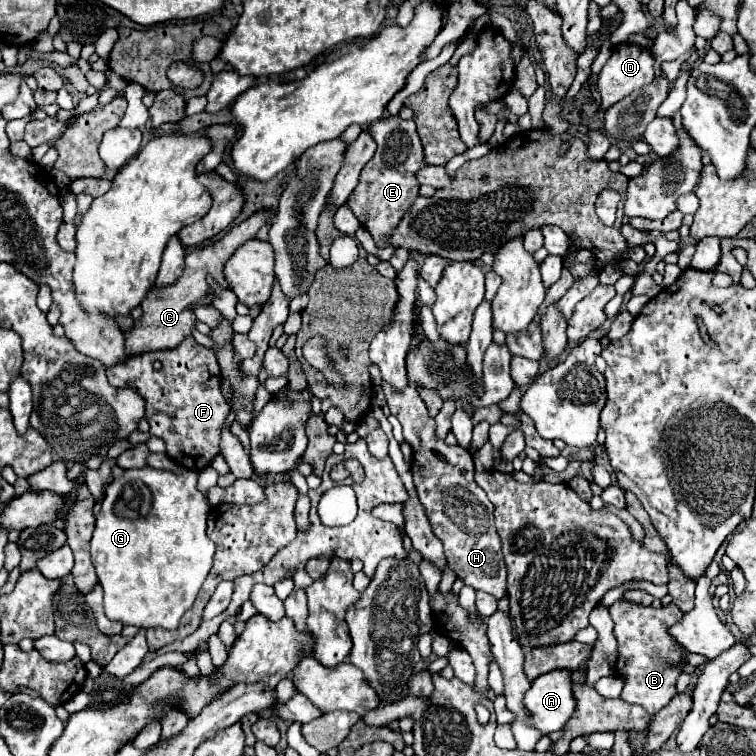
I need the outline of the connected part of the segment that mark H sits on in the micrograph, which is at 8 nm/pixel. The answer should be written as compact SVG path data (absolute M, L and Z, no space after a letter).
M382 382L388 408L398 416L404 428L404 440L412 448L412 476L418 498L426 510L432 532L442 540L450 570L474 590L484 590L502 598L506 594L506 562L502 558L502 542L494 526L494 506L474 482L474 460L462 446L448 446L436 434L436 420L428 414L424 400L414 386L402 392L390 390Z

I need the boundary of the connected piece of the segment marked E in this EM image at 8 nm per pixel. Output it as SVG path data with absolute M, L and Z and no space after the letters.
M388 116L388 118L382 118L382 122L374 122L372 126L368 126L368 130L370 130L370 134L374 134L374 140L376 140L378 148L376 148L376 154L372 156L372 160L370 160L370 162L368 162L368 164L362 168L360 182L358 182L358 186L354 188L354 192L350 194L348 204L350 204L352 212L356 214L356 218L360 220L360 224L362 224L362 220L364 220L364 226L370 230L370 234L372 234L374 242L376 242L376 246L378 246L378 248L386 248L386 246L388 246L388 240L390 240L390 236L392 236L392 232L394 232L394 228L398 228L398 224L400 224L402 216L404 216L404 214L410 210L410 206L412 206L412 204L414 204L414 200L418 198L418 188L420 188L420 184L418 184L416 172L418 172L420 168L424 168L424 166L426 166L426 160L424 160L424 148L422 148L422 142L420 142L420 138L418 138L418 134L416 134L416 126L414 126L414 122L412 122L412 120L402 120L400 116Z

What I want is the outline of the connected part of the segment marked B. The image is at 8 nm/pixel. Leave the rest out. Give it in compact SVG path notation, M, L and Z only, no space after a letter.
M618 600L610 606L610 616L614 620L614 636L618 642L616 672L624 680L622 698L632 704L640 704L650 714L656 714L670 698L676 694L676 680L688 666L684 648L670 636L670 626L682 620L684 612L676 604L662 608L642 606L636 602Z

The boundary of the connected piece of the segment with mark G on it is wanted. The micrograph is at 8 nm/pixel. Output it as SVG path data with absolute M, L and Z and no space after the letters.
M150 466L126 470L116 478L102 500L102 510L96 516L96 530L92 536L92 562L104 588L104 610L112 622L136 628L166 628L176 630L180 618L192 608L216 552L214 542L206 536L208 502L196 486L198 474L174 474Z

